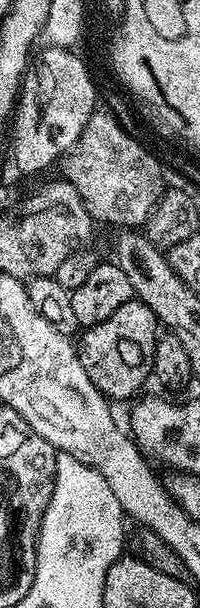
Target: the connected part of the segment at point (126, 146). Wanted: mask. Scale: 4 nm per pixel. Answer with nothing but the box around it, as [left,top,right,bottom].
[61,115,164,227]

